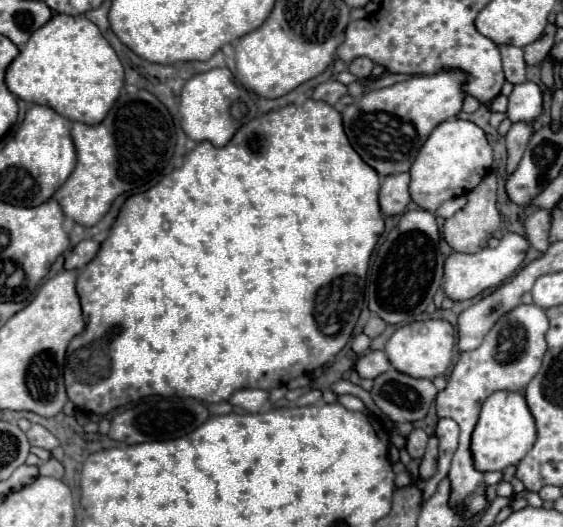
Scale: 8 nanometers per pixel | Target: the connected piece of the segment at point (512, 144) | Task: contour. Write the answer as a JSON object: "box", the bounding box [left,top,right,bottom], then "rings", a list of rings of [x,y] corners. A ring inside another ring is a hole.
{"box":[505,123,533,175],"rings":[[[513,123],[509,133],[505,135],[505,141],[507,141],[507,173],[509,175],[519,165],[519,159],[523,157],[523,151],[529,143],[531,133],[533,133],[533,129],[529,123]]]}

